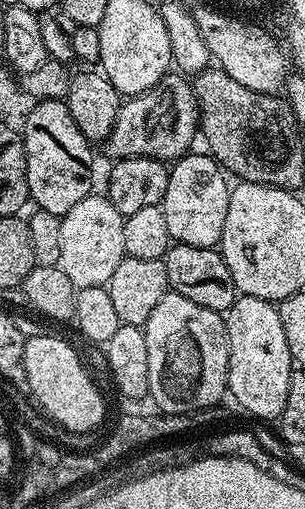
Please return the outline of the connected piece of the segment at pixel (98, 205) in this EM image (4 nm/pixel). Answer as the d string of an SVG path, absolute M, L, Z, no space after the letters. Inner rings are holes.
M91 193L72 205L66 215L61 216L60 225L60 261L58 266L72 281L75 289L80 287L105 287L110 282L116 265L125 259L124 216L112 205L105 194Z

